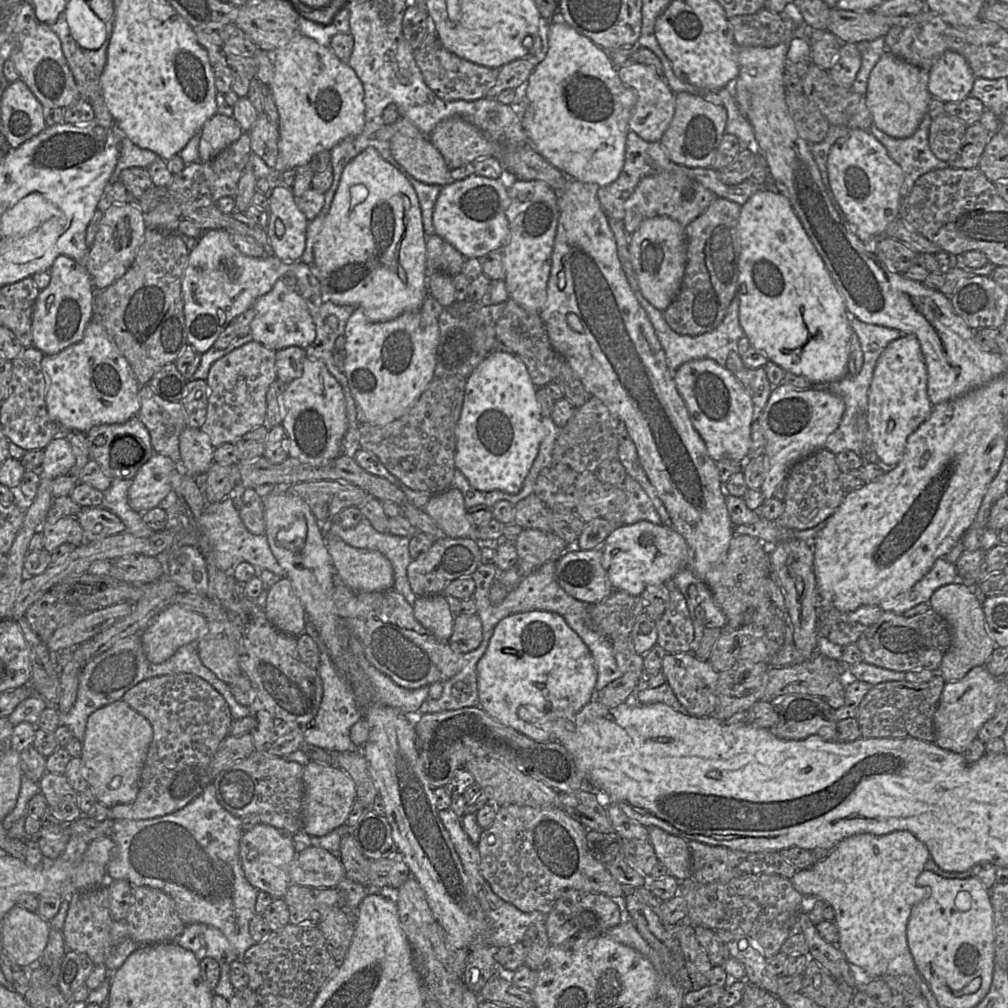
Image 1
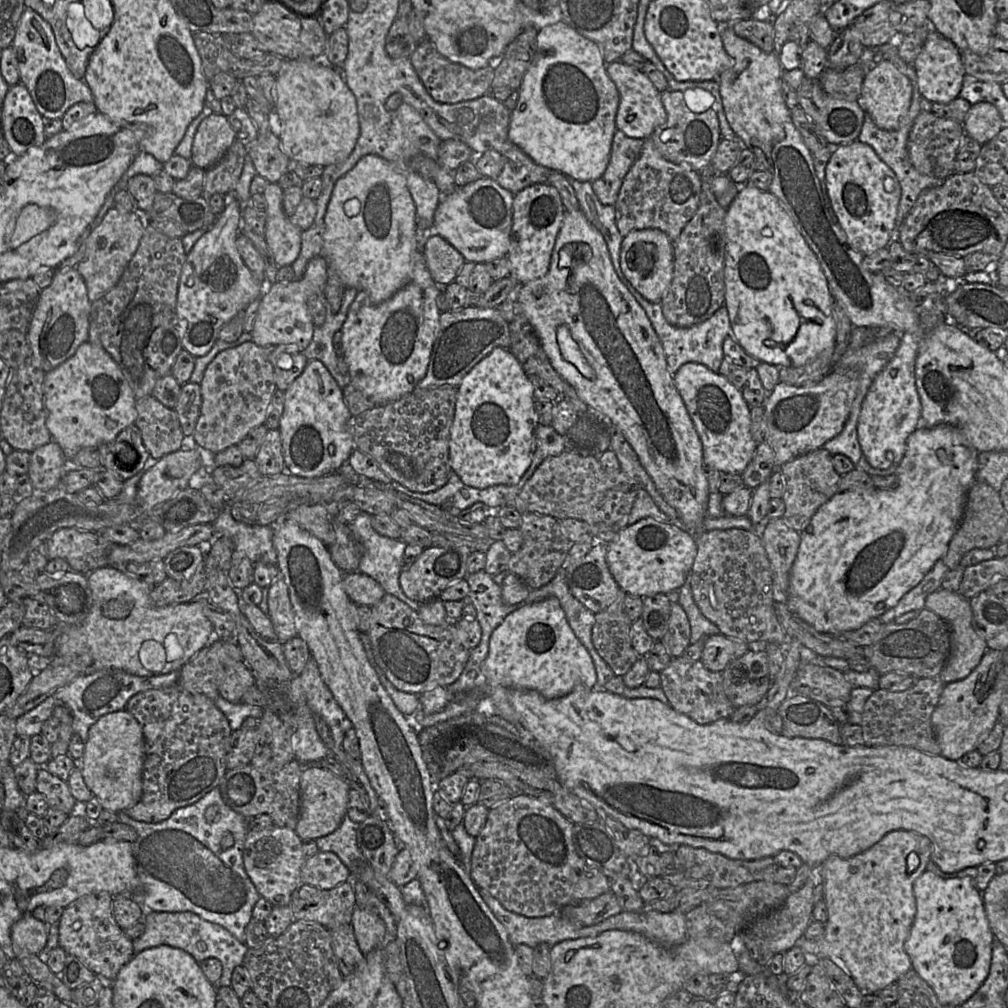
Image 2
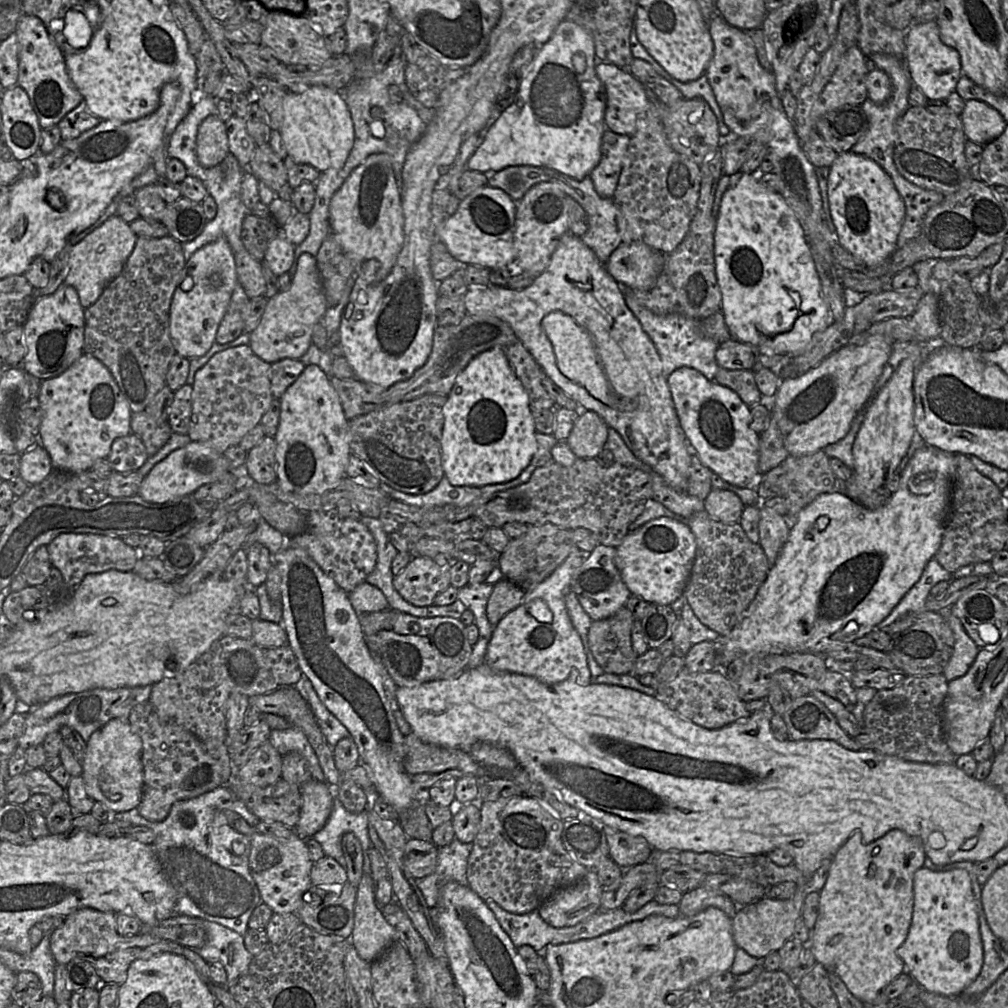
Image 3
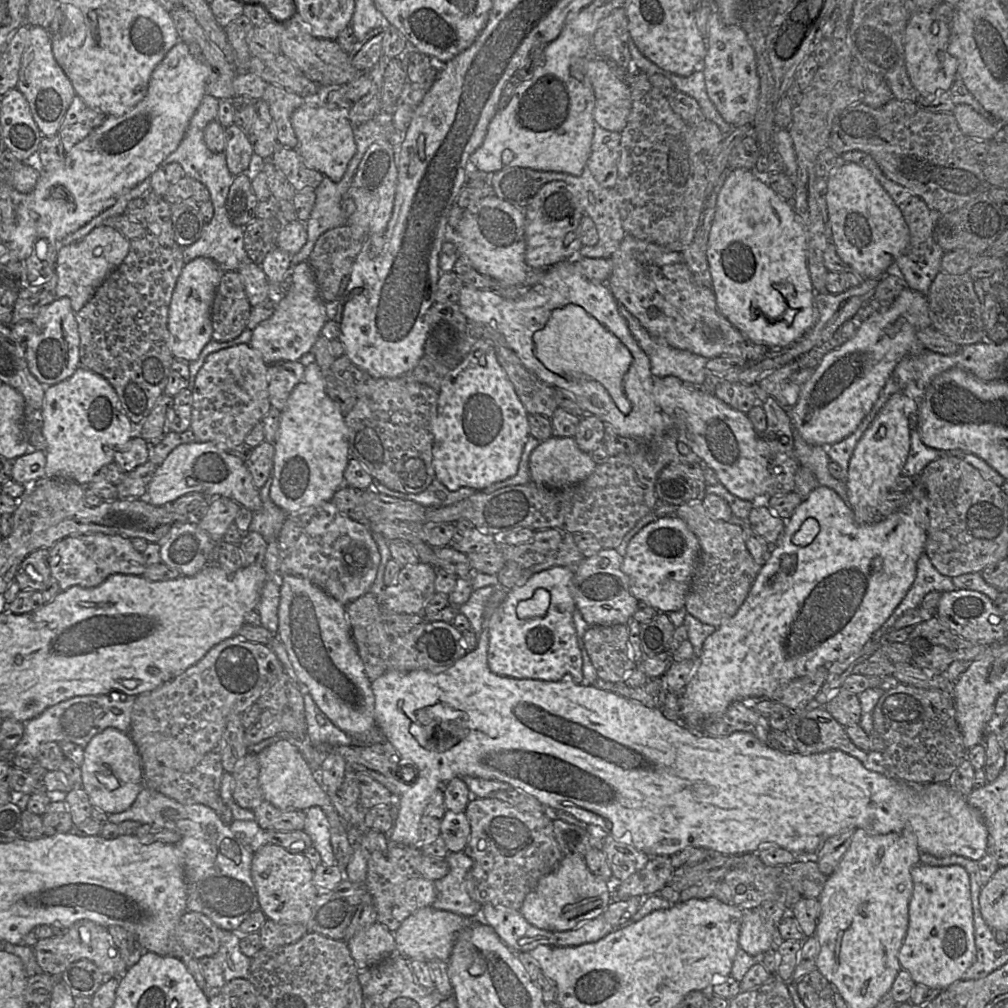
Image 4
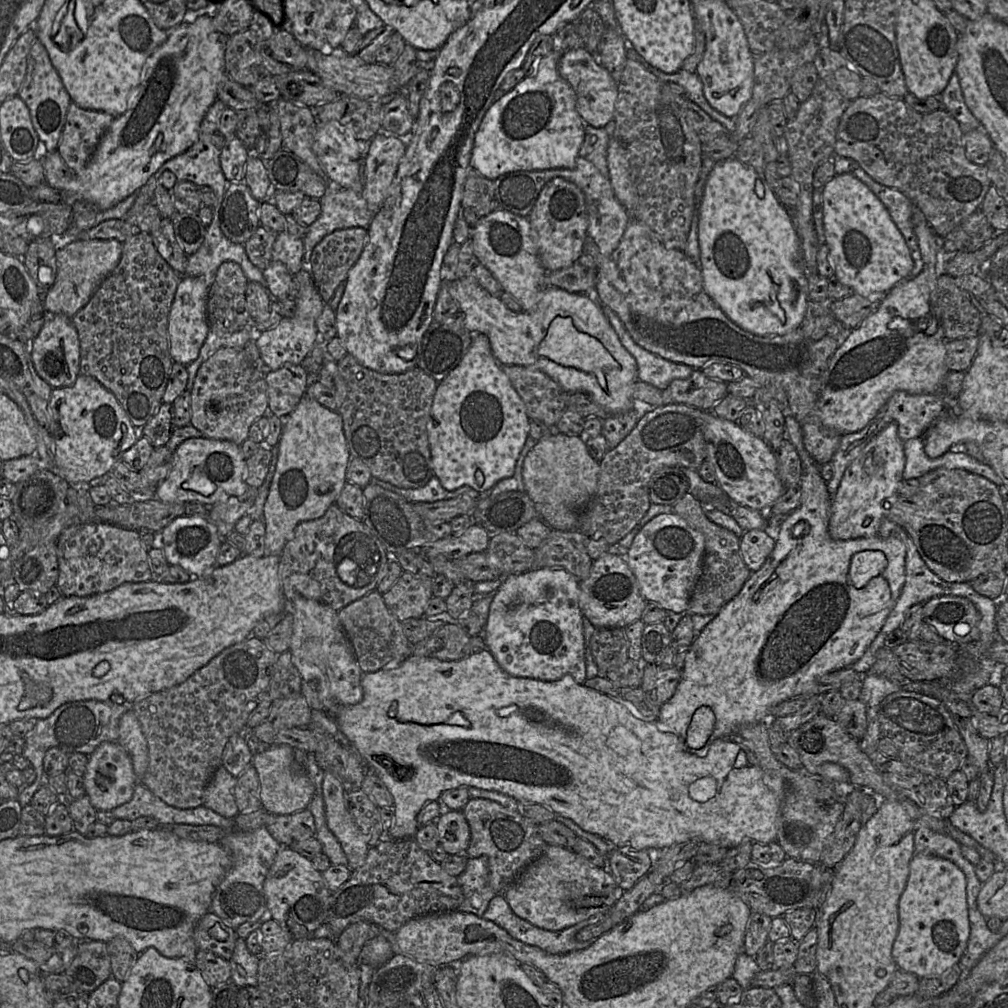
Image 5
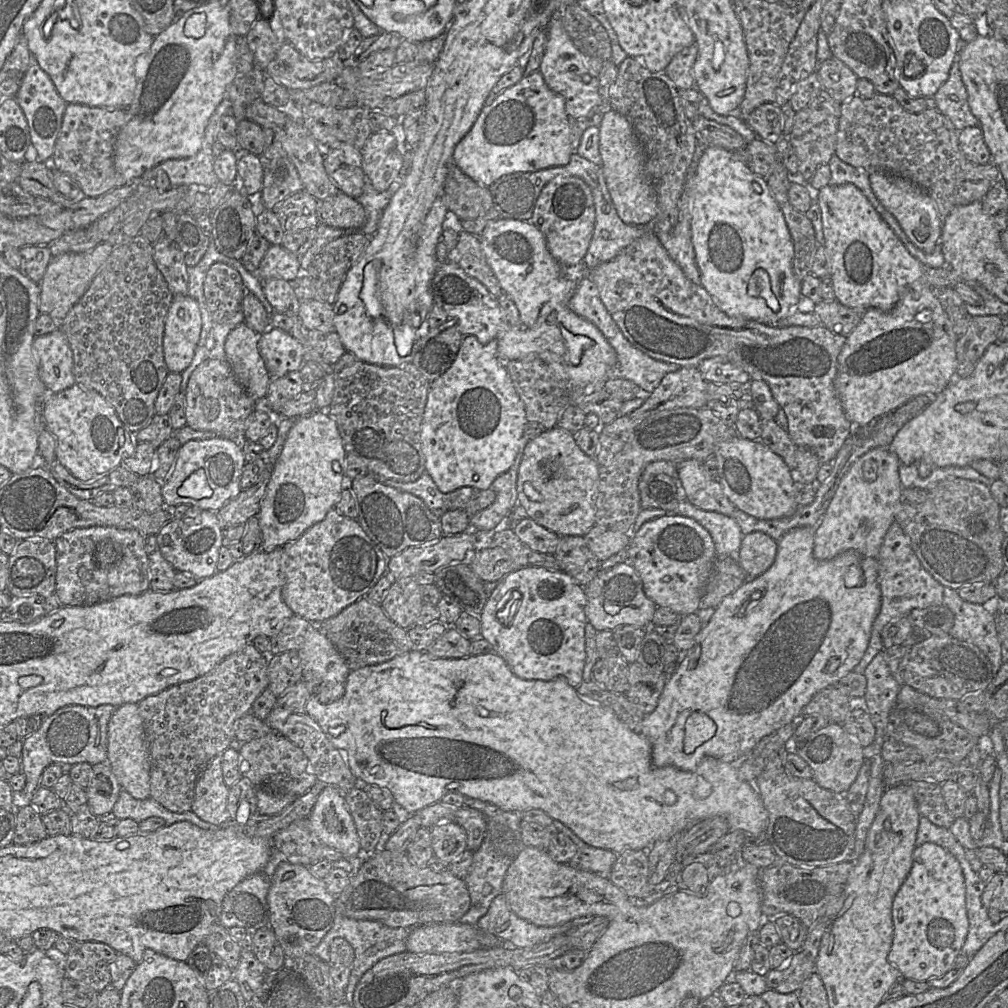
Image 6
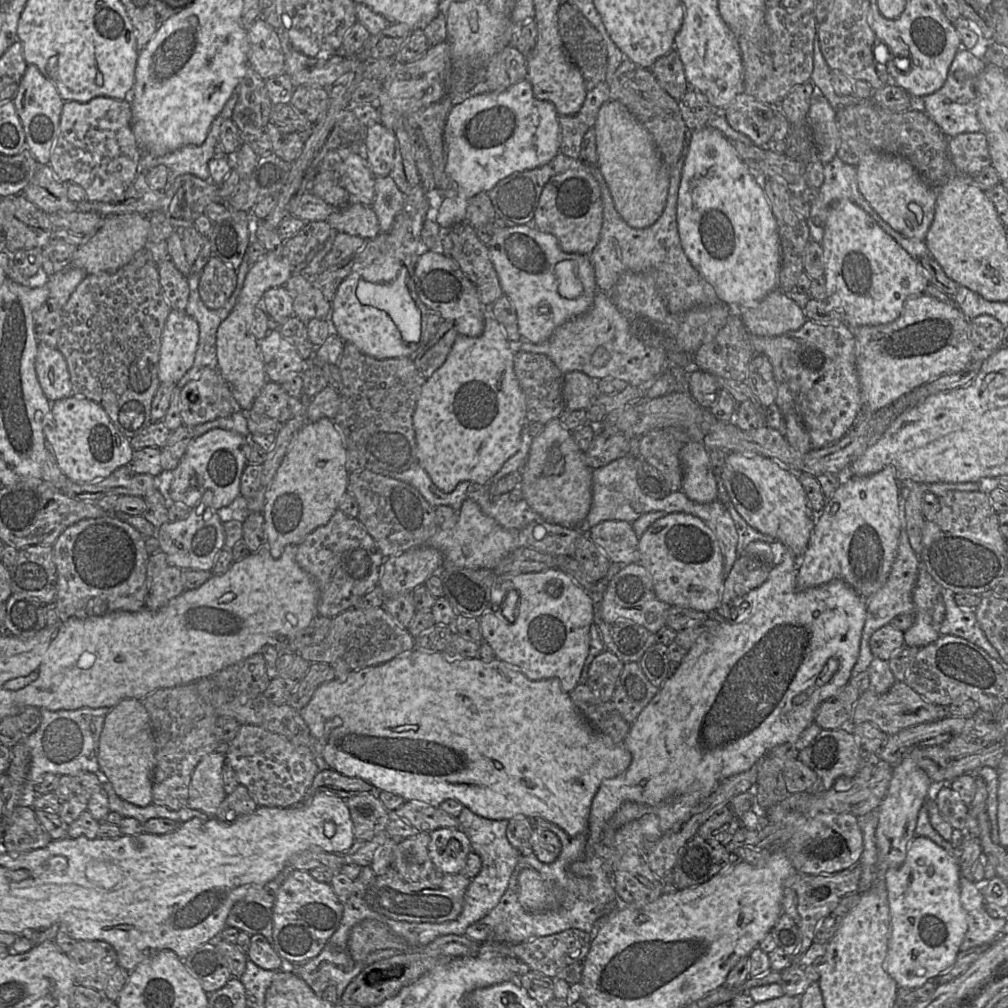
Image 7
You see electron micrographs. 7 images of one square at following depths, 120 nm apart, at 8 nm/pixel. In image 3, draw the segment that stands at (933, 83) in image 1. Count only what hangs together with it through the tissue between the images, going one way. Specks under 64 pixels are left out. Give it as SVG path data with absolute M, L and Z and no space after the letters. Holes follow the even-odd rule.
M935 21L911 24L905 37L905 66L911 80L928 99L944 99L955 91L961 77L960 55L954 48L945 45L940 39L938 24Z

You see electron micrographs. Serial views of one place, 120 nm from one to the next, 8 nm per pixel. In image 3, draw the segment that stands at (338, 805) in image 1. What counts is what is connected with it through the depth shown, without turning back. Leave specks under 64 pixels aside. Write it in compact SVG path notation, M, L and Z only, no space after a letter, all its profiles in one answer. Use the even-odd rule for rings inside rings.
M311 778L301 785L301 798L300 817L294 829L307 840L324 827L332 811L335 791L327 782Z

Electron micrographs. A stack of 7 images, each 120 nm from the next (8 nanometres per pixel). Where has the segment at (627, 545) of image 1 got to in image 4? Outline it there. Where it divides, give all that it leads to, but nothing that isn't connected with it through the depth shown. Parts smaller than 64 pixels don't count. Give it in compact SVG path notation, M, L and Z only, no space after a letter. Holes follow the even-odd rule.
M676 515L663 516L645 525L631 538L622 560L621 570L627 575L629 590L638 601L646 602L658 612L670 613L685 605L699 553L699 541L688 526Z

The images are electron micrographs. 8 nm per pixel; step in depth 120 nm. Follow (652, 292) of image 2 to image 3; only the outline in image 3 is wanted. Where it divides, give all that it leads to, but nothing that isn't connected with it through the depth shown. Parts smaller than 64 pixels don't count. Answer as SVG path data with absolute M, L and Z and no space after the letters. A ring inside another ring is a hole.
M643 242L621 243L605 263L607 272L630 290L650 290L661 272L666 255Z

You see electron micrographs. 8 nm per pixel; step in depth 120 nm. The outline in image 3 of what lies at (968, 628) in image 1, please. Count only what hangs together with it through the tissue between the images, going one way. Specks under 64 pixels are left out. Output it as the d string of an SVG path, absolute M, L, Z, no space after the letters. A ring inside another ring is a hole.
M951 607L944 608L939 613L947 620L955 639L952 656L943 671L943 675L949 682L967 673L980 648L967 634L961 621L952 614Z

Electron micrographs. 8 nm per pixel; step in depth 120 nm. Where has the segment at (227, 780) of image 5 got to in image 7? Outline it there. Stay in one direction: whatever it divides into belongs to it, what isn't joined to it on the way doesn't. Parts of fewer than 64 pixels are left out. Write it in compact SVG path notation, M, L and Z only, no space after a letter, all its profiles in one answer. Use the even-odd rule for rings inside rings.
M213 751L202 758L192 774L188 808L215 817L220 804L227 796L222 778L225 764L226 756L221 752Z

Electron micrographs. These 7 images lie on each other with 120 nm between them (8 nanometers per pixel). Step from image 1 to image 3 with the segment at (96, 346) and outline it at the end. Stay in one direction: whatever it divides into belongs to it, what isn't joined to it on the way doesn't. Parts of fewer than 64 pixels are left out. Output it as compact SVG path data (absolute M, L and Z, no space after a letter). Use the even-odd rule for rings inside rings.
M85 352L64 372L41 382L40 406L41 445L48 452L54 469L73 474L92 470L98 459L108 457L115 439L132 433L132 411L112 373L100 360Z

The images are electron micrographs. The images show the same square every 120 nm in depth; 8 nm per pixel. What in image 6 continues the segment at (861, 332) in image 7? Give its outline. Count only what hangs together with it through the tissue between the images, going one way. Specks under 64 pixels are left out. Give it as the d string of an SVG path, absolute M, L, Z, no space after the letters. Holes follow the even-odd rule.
M925 276L906 287L890 311L874 307L866 309L838 355L834 381L854 431L870 428L877 419L916 396L935 397L941 393L957 377L958 337ZM925 308L931 310L931 320L918 322L915 315Z

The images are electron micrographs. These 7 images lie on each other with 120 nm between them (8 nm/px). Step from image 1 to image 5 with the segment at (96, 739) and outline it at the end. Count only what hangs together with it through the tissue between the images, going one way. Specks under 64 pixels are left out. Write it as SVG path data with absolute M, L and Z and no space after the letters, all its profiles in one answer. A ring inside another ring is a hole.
M117 741L102 742L88 756L83 783L85 794L96 811L112 811L130 801L137 784L137 778L128 752Z

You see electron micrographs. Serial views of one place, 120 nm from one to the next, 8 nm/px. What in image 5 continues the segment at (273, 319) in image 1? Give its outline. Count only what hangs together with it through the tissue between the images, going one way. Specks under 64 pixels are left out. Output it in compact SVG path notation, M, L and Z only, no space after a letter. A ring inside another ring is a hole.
M301 269L294 275L299 282L298 297L294 300L296 311L292 317L283 317L274 327L257 333L256 345L264 365L268 370L275 371L285 363L300 365L312 348L319 343L316 320L325 305L309 271Z

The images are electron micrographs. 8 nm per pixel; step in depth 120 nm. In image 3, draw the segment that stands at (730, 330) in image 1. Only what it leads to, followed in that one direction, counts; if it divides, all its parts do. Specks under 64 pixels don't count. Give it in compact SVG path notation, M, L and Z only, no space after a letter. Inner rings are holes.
M623 286L622 289L627 307L654 343L662 362L663 374L666 377L675 369L686 366L698 370L709 380L715 379L719 367L715 354L719 344L705 334L702 329L702 319L693 319L683 314L656 314L639 303L633 296L633 291Z

